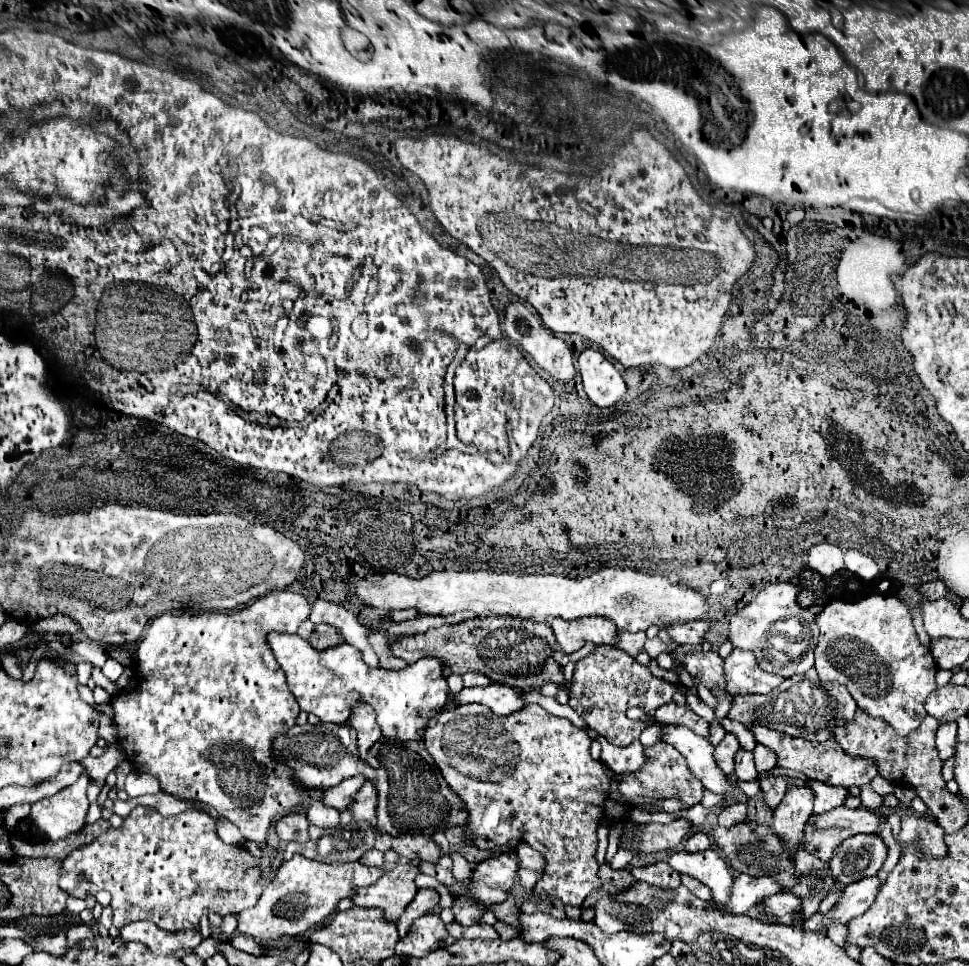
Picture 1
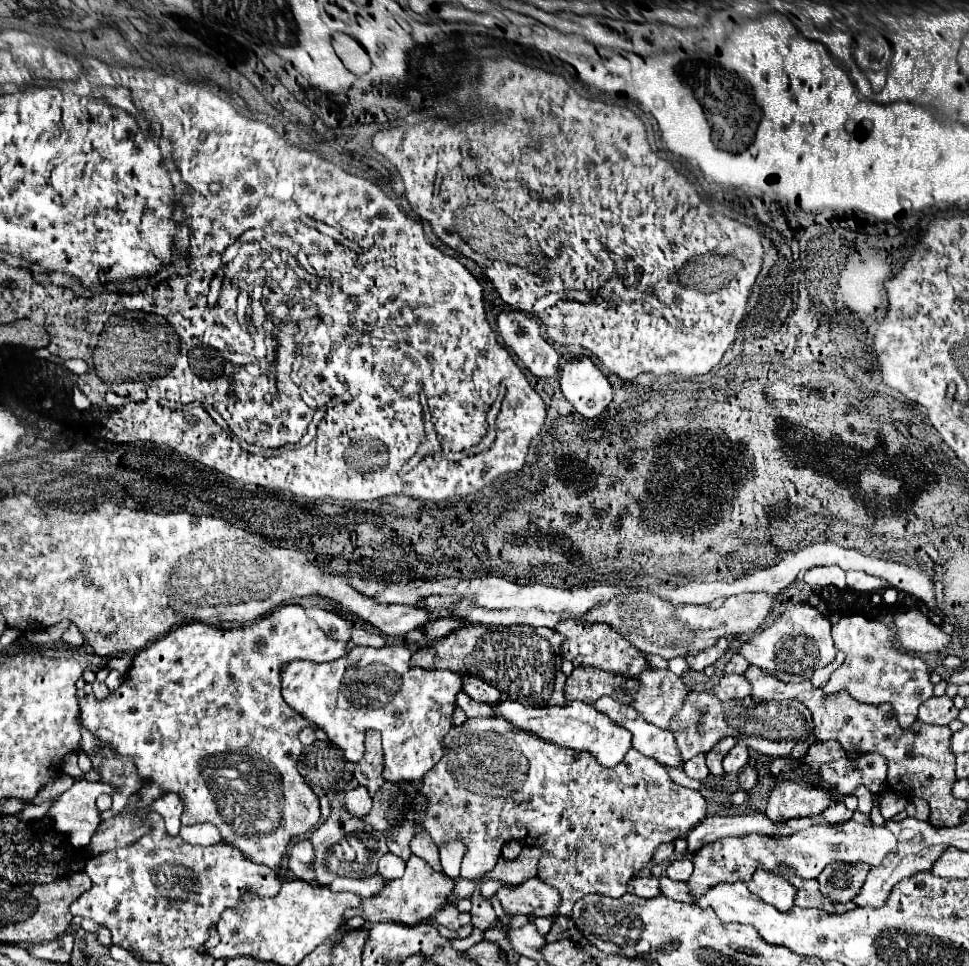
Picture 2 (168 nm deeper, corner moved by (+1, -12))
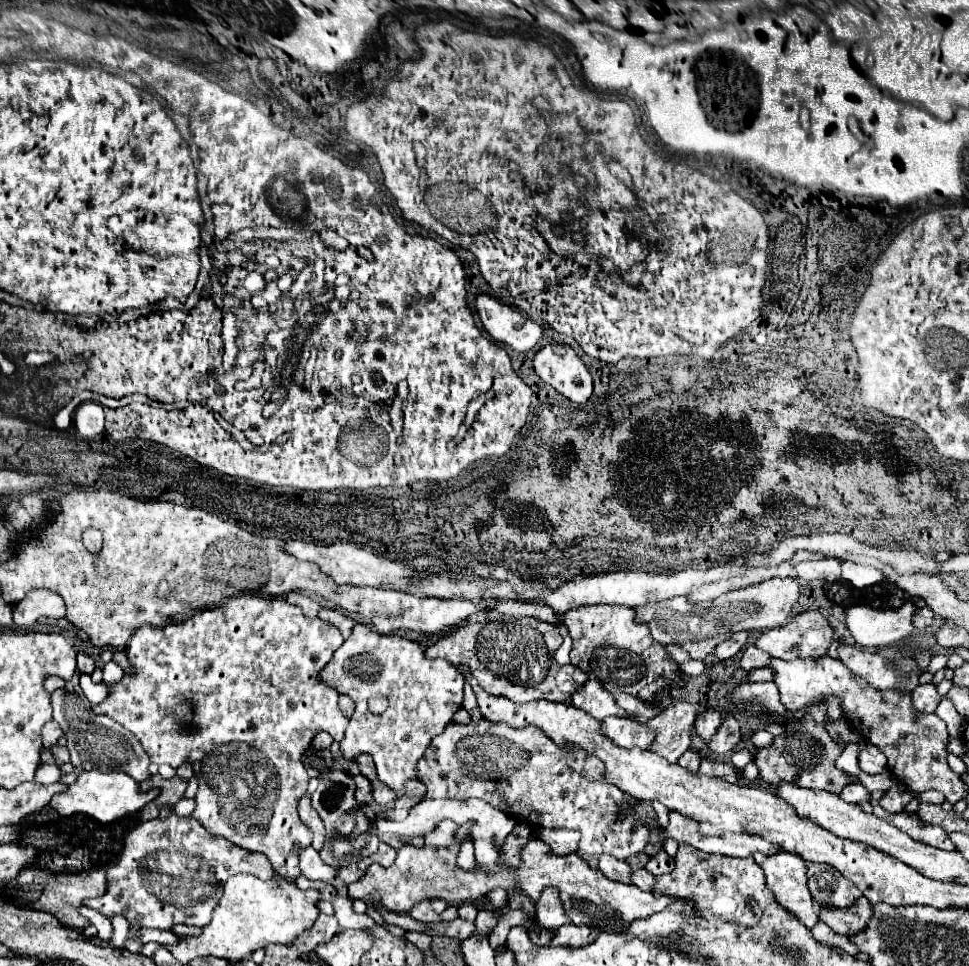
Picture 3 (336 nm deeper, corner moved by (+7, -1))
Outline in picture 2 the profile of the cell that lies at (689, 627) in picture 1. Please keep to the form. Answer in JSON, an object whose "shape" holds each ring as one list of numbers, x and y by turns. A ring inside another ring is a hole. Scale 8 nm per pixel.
{"shape":[[721,638,713,648,705,650,705,652,701,652,701,654,697,654,697,656,687,658,687,662,691,664,693,670,703,670,703,668,715,664,717,660,721,660,721,658,729,652,729,648,731,648,731,642,725,640,725,638]]}

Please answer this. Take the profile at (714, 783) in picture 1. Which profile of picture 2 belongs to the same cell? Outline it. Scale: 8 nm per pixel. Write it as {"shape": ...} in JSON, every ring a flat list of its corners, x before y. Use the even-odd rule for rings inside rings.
{"shape":[[605,696,599,698,593,708,607,714,615,724,627,728,633,734,633,748,641,754,647,754,667,766,683,766,673,734,669,730,651,726,643,716,637,714,633,706,623,706,621,702]]}

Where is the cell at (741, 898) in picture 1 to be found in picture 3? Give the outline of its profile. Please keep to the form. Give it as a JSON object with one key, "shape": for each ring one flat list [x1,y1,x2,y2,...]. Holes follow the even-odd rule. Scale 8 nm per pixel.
{"shape":[[781,851,773,857,755,853,753,859,763,869,767,879,767,889,773,891,775,901,793,913,807,929,813,929,813,925,819,921,817,909,813,917,813,899,807,889,807,869,801,857]]}

